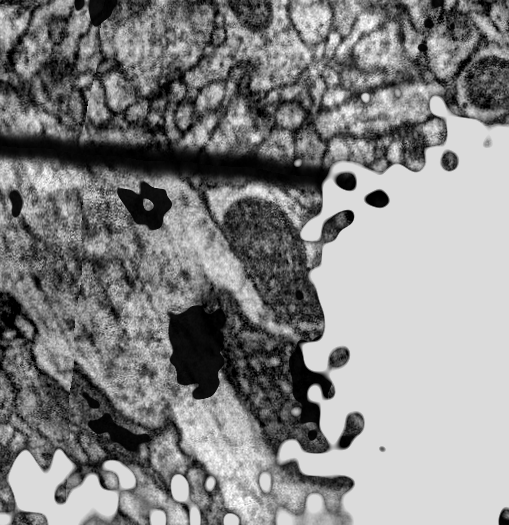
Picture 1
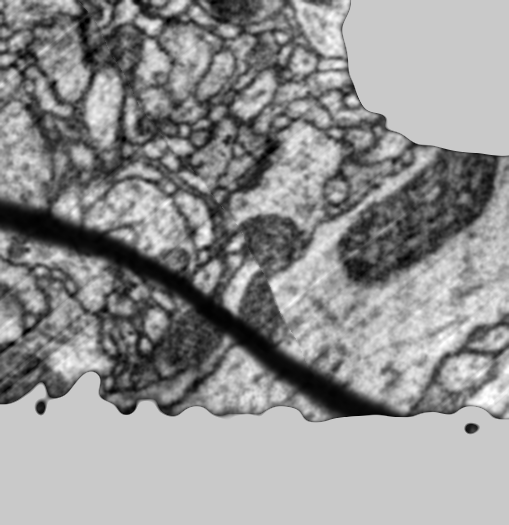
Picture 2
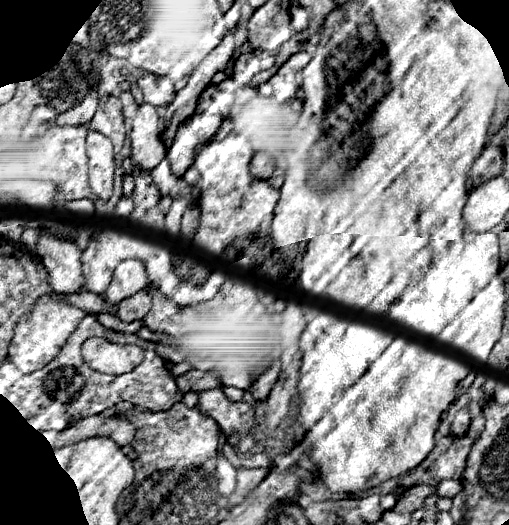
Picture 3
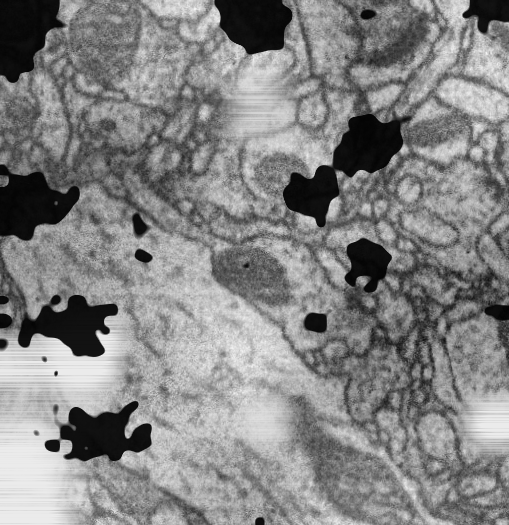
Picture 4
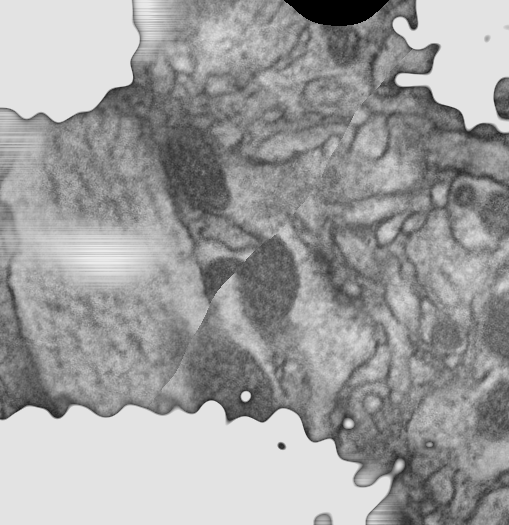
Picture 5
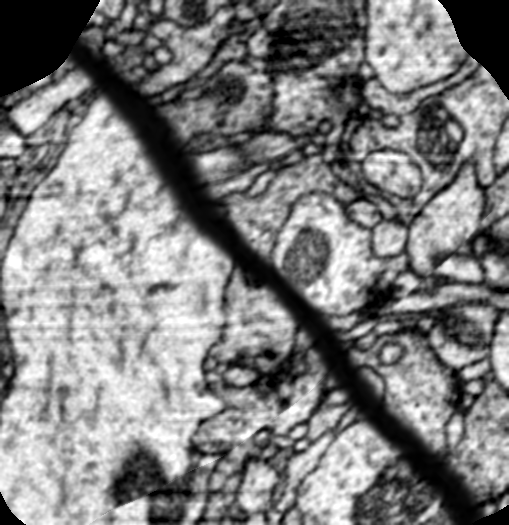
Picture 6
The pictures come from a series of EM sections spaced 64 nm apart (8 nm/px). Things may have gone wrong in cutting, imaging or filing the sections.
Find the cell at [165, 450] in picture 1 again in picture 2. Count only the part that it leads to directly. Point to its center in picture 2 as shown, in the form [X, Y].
[468, 369]

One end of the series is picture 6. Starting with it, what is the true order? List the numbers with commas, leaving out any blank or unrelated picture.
6, 4, 3, 2, 5, 1

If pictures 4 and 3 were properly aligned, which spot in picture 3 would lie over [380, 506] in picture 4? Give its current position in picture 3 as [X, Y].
[359, 31]

